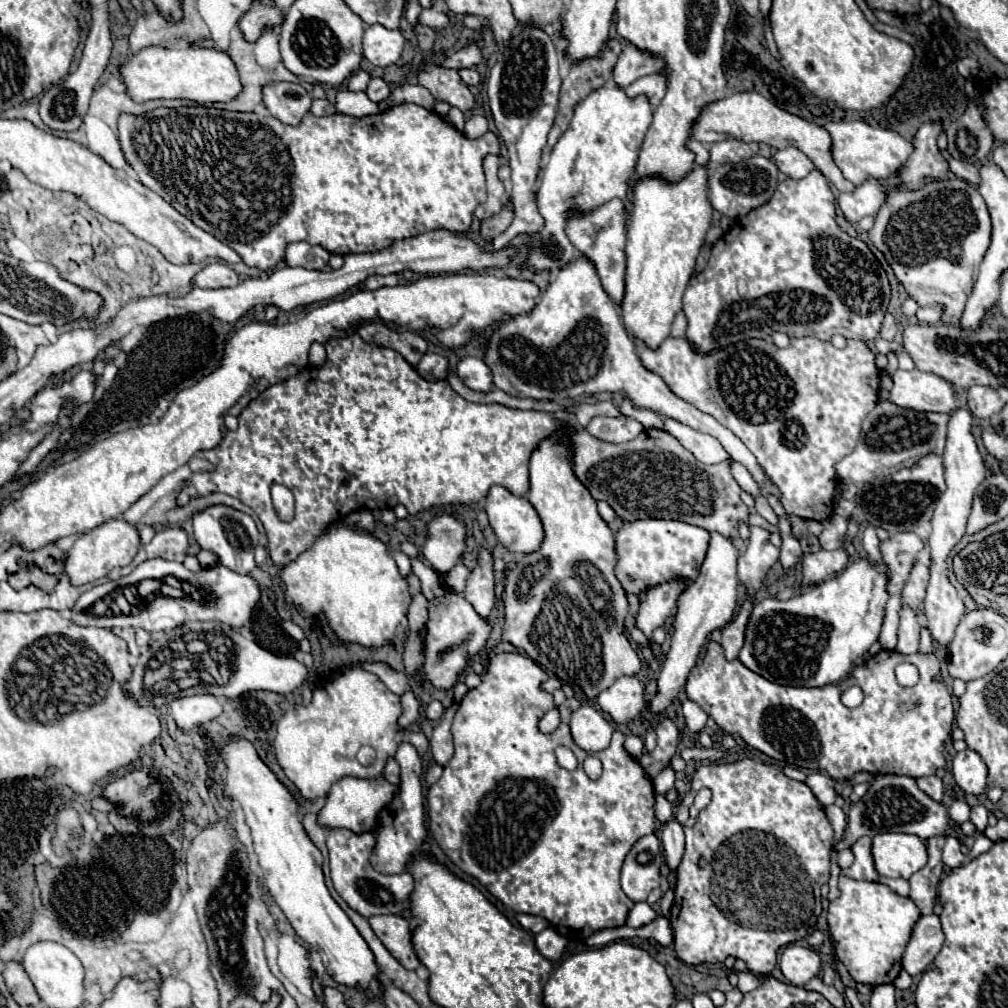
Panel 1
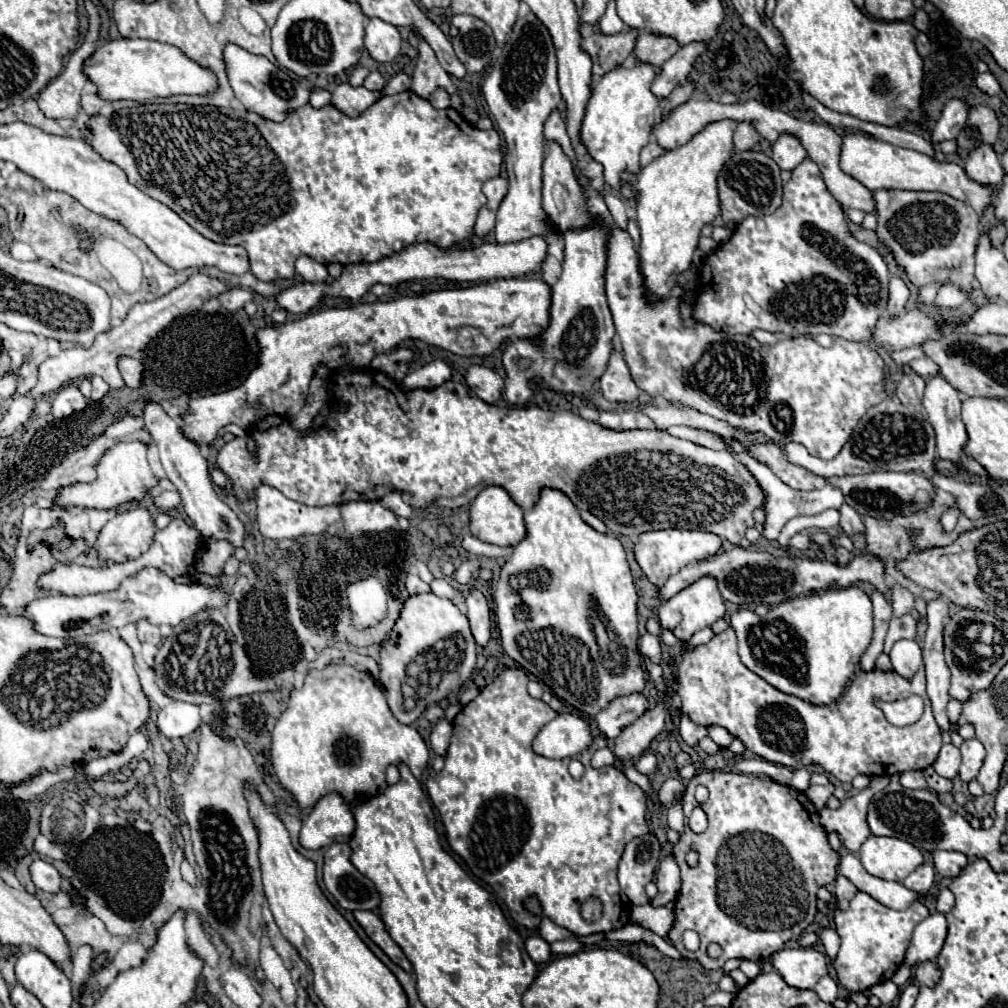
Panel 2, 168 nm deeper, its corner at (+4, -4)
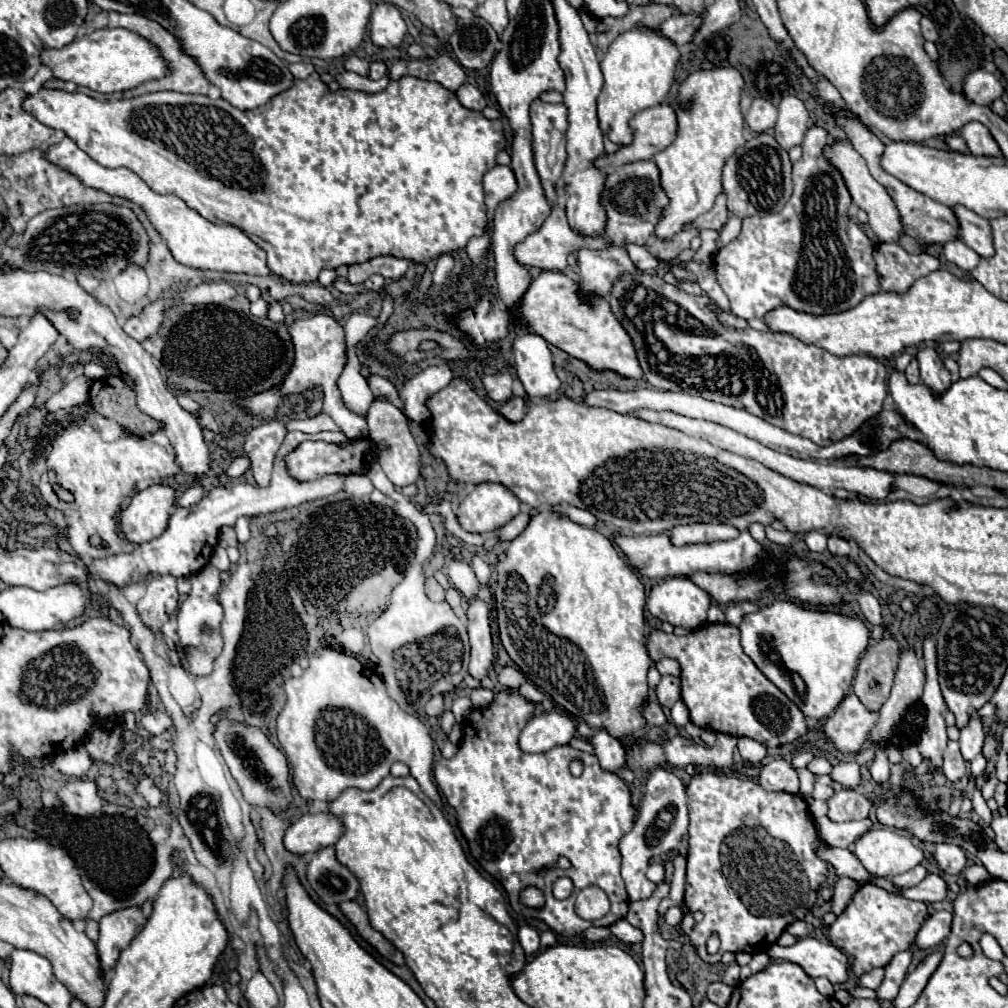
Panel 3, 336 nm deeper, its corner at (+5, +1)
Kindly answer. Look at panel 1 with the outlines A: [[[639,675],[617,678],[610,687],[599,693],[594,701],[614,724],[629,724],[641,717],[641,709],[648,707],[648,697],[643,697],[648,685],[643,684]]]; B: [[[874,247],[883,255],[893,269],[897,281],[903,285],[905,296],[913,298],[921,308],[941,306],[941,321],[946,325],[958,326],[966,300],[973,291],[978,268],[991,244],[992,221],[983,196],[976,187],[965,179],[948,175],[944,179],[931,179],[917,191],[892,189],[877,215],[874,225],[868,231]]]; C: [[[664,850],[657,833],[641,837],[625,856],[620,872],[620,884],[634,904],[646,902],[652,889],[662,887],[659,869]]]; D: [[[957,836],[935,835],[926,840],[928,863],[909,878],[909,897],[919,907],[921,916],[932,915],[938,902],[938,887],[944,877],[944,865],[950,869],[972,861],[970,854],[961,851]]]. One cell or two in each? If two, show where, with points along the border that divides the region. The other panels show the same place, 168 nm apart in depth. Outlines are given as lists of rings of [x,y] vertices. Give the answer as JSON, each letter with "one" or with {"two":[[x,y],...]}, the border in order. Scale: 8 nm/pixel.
{"A":"one","B":"one","C":"one","D":{"two":[[946,836],[941,850],[941,859],[944,864]]}}

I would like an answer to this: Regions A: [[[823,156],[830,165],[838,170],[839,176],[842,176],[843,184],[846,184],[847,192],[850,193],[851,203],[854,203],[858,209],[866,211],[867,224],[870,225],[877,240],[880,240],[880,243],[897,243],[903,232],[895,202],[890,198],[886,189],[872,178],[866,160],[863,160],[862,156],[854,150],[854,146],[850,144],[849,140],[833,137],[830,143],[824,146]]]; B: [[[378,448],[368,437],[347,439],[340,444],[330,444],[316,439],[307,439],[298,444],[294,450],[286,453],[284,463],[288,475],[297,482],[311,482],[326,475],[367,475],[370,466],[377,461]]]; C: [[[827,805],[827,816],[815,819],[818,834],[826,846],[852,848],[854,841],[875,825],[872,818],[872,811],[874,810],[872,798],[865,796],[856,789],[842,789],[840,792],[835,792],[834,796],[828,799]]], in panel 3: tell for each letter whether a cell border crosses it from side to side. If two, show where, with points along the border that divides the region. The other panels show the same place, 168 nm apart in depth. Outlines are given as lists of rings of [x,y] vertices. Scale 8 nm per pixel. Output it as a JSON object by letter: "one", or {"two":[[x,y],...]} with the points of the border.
{"A":"one","B":"one","C":{"two":[[826,816],[837,822],[863,819],[871,816]]}}

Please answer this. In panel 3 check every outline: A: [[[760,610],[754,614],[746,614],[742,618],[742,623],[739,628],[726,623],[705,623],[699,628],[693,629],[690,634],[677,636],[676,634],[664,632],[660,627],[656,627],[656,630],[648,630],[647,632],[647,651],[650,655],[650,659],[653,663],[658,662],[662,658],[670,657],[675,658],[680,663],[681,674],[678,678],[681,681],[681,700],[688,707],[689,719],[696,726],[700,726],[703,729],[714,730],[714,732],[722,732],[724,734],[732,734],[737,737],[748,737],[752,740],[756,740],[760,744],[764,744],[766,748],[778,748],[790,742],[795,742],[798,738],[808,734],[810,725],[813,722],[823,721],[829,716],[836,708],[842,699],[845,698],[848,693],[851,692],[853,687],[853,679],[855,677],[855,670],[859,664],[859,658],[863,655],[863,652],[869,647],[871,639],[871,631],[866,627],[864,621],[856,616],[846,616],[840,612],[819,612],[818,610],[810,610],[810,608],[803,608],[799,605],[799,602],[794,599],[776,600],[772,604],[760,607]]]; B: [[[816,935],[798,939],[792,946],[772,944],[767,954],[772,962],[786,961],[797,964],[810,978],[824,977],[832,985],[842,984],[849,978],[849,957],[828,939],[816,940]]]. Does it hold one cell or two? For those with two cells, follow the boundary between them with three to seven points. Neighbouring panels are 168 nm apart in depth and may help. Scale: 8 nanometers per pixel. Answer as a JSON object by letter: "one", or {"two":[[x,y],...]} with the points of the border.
{"A":{"two":[[739,628],[742,650],[759,671],[779,688],[811,722]]},"B":"one"}

